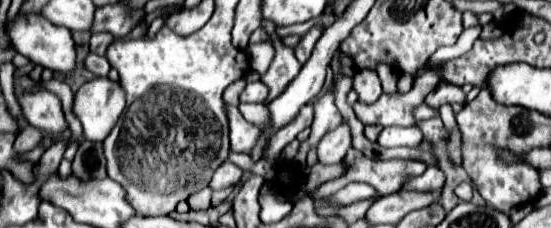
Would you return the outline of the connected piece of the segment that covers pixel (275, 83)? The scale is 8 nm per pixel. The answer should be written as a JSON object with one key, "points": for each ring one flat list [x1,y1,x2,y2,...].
{"points":[[262,20,262,30,266,30,266,34,270,36,272,46,276,48,276,54,272,58,272,64,268,66,266,74,260,76,260,80,268,86,268,96,264,102,270,102,276,94,280,94,284,90,284,86,288,86,288,82,300,72,302,64,296,60,294,56,294,48,286,46,282,42,282,36,278,36,276,32,276,24,272,20]]}

